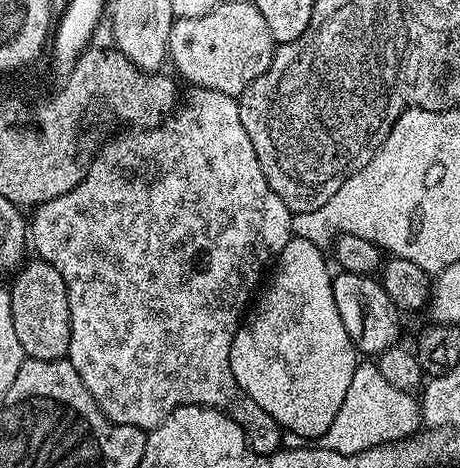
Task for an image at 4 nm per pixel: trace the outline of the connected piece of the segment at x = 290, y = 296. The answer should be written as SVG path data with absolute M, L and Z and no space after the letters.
M293 236L288 240L285 248L281 248L278 258L270 267L265 278L265 285L258 291L253 305L246 311L243 321L240 322L239 330L233 336L233 348L229 352L229 364L233 368L233 376L237 384L241 384L241 388L245 388L245 392L253 396L254 402L261 408L265 408L265 412L269 412L269 416L273 416L273 420L277 420L277 424L283 427L286 433L296 434L304 440L319 440L325 432L329 432L329 424L333 424L341 403L345 400L345 392L349 392L349 384L353 381L353 372L357 365L357 351L349 340L349 332L345 332L345 324L341 324L341 312L337 312L337 300L333 300L333 284L331 283L333 270L329 265L328 255L326 258L323 253L324 251L316 242L311 242L307 238Z

